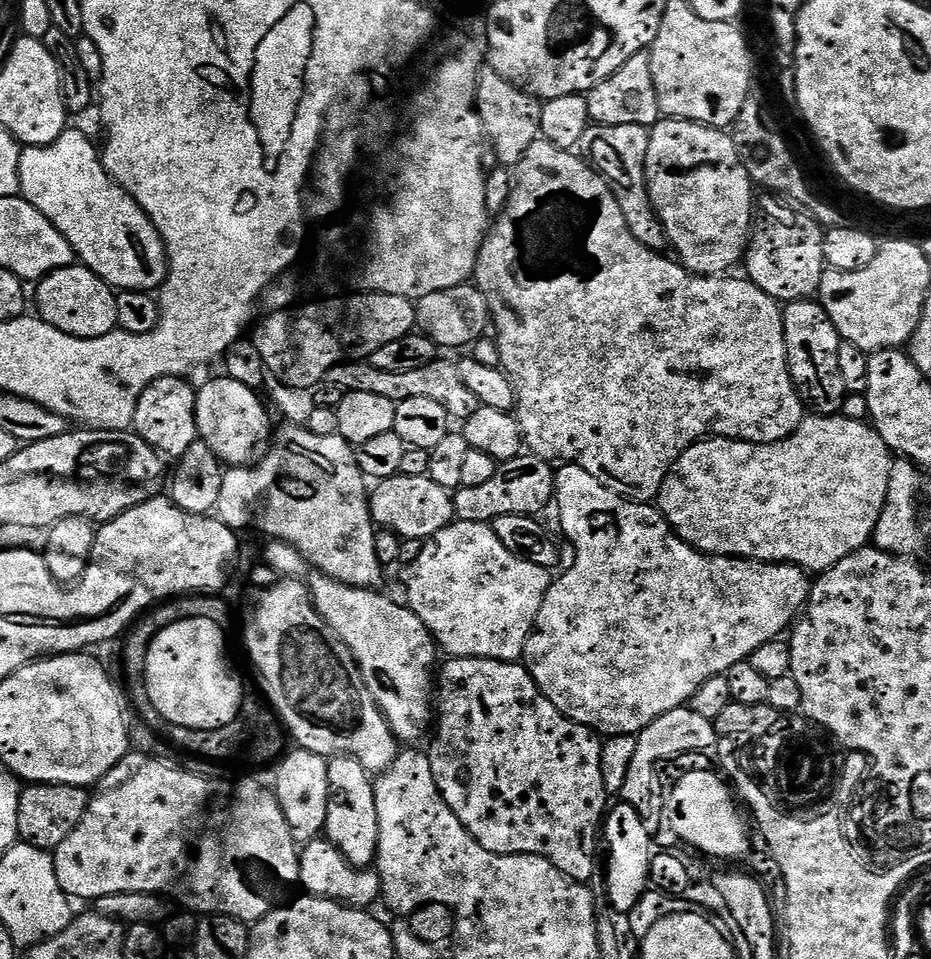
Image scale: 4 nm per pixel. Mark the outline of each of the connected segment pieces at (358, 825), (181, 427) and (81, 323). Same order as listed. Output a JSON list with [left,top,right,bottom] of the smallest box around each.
[[323,756,378,869],[132,376,198,457],[35,266,117,340]]

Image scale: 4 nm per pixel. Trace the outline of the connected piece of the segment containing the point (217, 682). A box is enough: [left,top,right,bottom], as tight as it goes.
[142,620,236,725]

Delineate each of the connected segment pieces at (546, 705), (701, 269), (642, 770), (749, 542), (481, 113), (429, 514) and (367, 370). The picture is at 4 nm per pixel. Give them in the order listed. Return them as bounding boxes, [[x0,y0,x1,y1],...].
[[426,656,610,884],[644,118,754,276],[619,706,716,814],[658,414,894,574],[474,68,543,168],[367,476,456,540],[323,358,481,422]]

